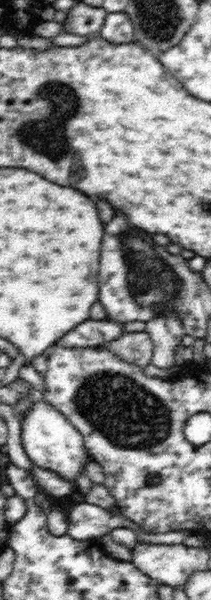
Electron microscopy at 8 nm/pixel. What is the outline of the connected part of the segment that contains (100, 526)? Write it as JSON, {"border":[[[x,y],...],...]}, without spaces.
{"border":[[[76,499],[73,507],[67,512],[67,534],[73,539],[91,539],[98,541],[117,527],[129,527],[137,530],[137,525],[123,517],[122,513],[111,514],[109,510],[97,505]]]}

